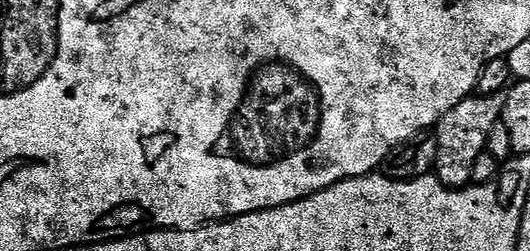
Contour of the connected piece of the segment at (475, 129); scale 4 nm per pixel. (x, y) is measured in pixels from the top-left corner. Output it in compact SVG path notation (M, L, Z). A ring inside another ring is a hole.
M481 95L469 97L461 101L457 107L450 109L440 118L434 128L434 138L438 145L438 157L434 168L435 178L445 187L464 189L472 183L474 169L478 157L483 151L489 150L488 138L492 131L497 130L496 122L504 115L504 95Z

